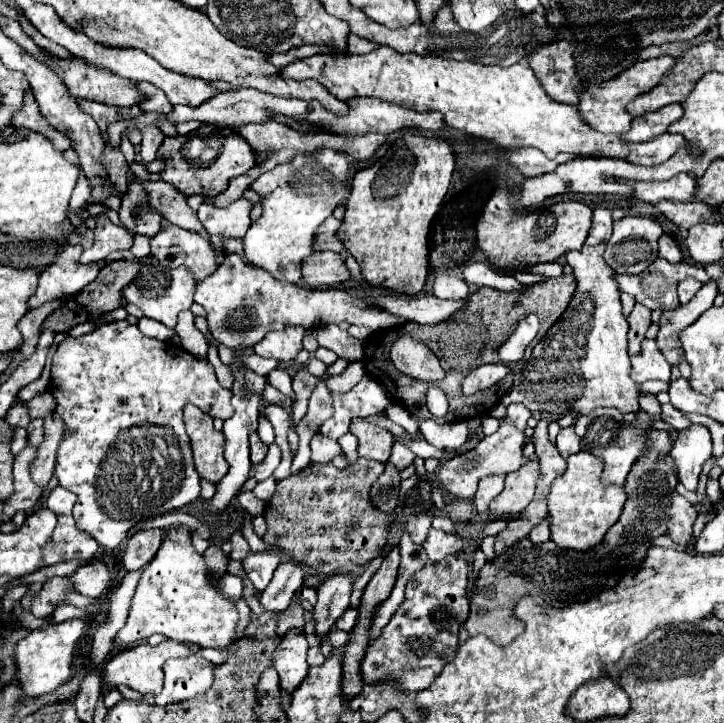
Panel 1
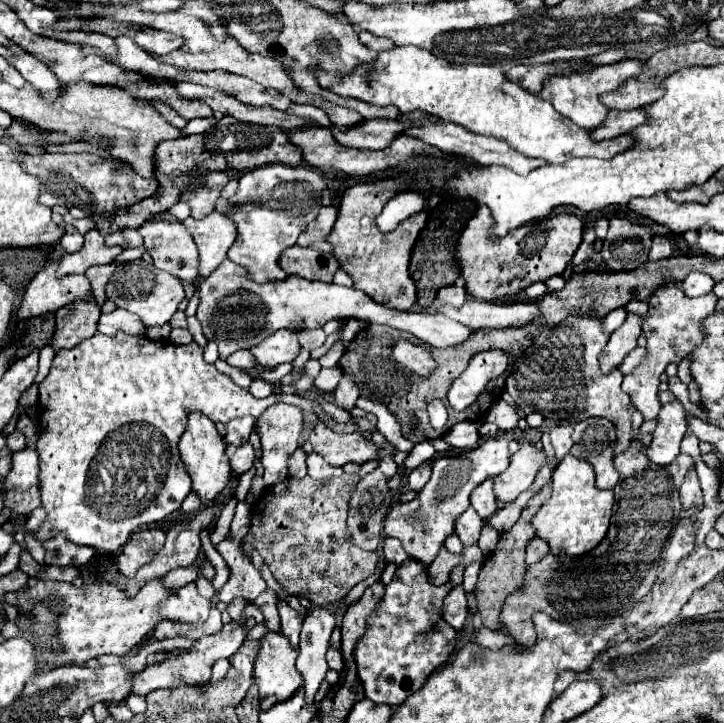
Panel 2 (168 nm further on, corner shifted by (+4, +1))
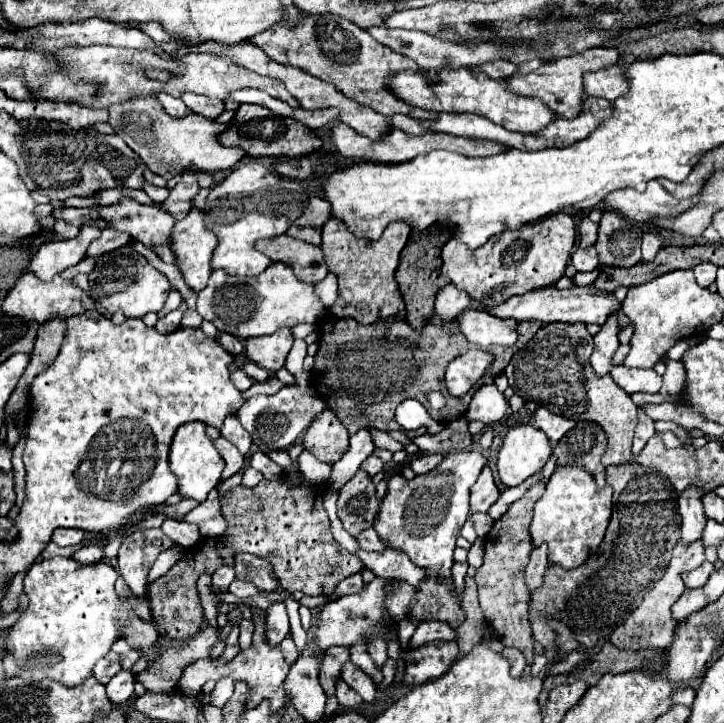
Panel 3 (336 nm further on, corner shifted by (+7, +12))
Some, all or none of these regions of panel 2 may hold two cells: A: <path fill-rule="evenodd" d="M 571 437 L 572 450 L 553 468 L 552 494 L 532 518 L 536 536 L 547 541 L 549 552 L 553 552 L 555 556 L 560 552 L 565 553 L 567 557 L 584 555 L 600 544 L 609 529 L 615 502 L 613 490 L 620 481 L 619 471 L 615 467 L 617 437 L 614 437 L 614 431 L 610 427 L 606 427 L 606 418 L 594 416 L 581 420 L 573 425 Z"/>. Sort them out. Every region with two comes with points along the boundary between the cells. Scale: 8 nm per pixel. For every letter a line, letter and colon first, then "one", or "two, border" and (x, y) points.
A: two, border (569, 454), (583, 458), (593, 468), (595, 474), (594, 482), (598, 487), (612, 490)

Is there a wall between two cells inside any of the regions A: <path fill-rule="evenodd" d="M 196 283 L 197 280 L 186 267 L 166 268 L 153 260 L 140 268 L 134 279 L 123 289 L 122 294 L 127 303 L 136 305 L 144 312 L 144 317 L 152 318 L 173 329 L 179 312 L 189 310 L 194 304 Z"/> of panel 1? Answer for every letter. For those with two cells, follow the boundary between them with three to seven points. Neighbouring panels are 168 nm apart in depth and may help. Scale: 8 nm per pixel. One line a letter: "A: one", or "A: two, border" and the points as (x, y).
A: one

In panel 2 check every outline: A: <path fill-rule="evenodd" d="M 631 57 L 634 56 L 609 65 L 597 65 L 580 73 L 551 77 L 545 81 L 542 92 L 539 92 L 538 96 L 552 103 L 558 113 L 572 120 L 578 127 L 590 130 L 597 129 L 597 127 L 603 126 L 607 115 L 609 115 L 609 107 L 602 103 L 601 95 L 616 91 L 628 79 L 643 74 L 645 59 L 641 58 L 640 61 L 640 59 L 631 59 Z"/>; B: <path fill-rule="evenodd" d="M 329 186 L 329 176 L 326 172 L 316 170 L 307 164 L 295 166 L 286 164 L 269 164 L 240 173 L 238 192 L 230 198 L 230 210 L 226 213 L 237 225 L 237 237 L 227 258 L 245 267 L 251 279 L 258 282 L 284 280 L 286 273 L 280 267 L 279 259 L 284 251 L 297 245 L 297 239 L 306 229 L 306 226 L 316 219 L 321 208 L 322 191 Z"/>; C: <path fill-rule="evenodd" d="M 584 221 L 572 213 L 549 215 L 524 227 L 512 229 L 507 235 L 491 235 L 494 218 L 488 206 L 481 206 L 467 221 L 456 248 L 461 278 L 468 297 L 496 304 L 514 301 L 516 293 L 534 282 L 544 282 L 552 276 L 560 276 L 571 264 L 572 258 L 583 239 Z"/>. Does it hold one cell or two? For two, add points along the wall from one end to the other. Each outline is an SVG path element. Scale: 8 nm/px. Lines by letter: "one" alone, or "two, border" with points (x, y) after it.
A: one
B: one
C: one

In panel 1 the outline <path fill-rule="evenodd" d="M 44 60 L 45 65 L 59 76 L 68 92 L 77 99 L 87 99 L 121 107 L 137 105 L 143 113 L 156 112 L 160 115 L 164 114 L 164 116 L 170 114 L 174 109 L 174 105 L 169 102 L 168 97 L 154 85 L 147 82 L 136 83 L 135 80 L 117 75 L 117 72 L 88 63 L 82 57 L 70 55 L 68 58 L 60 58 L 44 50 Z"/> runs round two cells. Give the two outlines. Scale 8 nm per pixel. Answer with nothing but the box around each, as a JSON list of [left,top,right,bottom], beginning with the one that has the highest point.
[[44,50,147,107],[138,82,174,116]]

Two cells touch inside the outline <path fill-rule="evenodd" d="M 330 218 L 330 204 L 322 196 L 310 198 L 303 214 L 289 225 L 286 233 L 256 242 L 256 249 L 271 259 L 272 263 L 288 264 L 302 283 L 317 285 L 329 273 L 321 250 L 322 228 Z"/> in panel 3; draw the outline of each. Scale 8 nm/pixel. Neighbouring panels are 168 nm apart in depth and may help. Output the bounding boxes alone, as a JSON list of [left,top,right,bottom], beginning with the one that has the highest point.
[[286,194,330,246],[256,233,329,285]]

